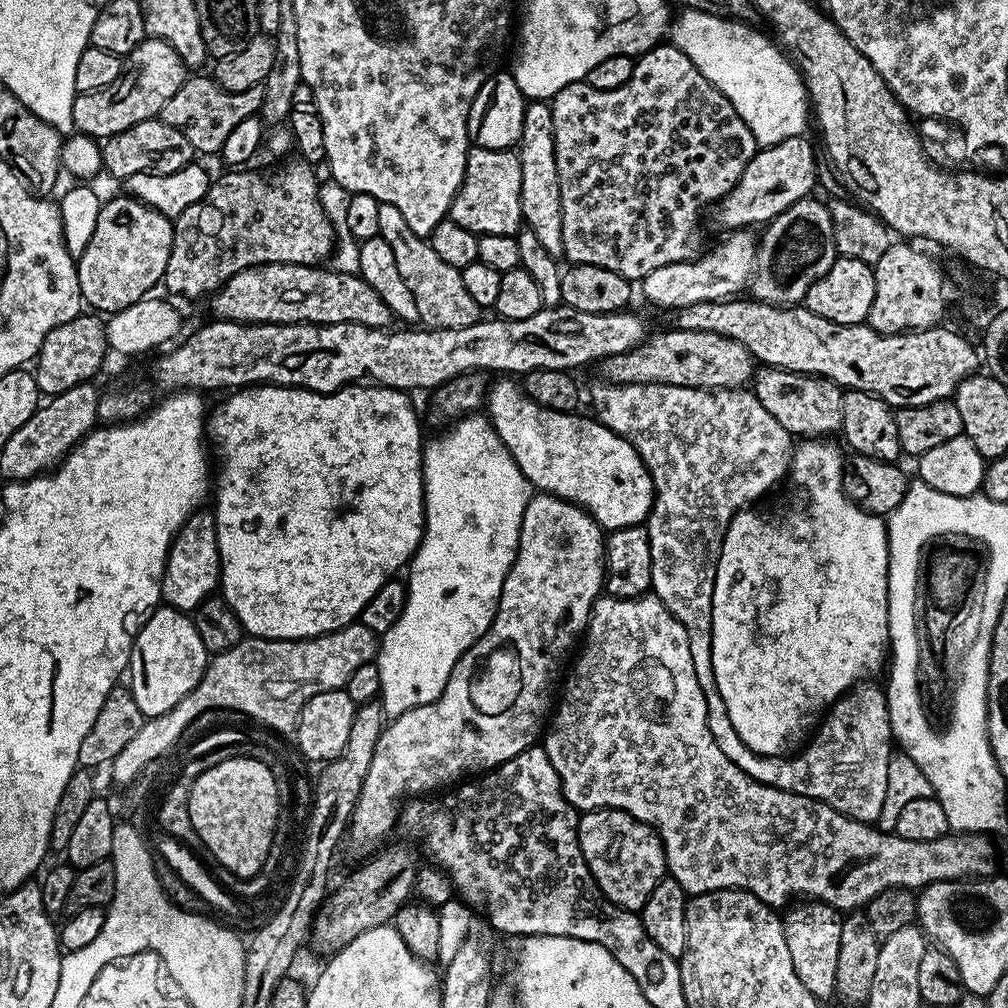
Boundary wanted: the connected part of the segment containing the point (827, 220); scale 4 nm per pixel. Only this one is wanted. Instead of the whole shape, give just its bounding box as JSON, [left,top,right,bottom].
[750,198,838,306]

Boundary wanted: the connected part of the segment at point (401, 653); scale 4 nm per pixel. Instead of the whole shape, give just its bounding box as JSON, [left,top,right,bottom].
[374,414,530,718]

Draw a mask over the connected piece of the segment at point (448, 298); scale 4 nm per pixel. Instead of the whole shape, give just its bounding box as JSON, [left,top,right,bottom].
[378,204,482,330]

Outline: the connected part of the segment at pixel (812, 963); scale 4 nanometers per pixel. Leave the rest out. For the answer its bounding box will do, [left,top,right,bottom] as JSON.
[782,902,844,1002]

